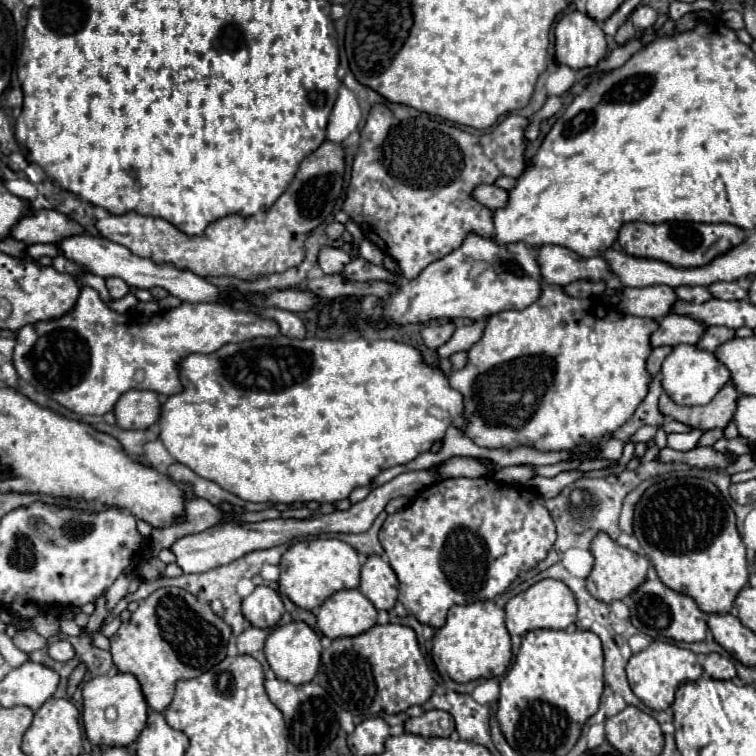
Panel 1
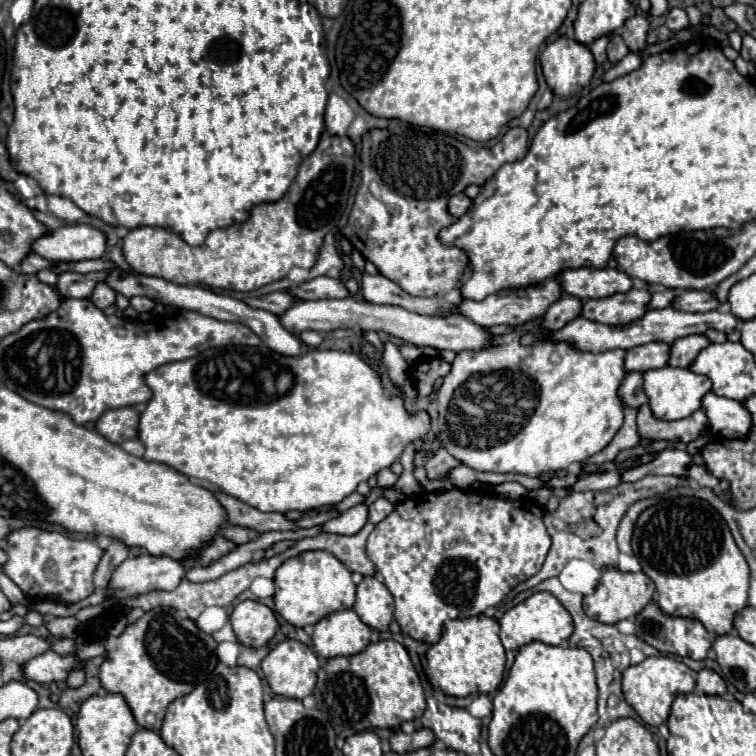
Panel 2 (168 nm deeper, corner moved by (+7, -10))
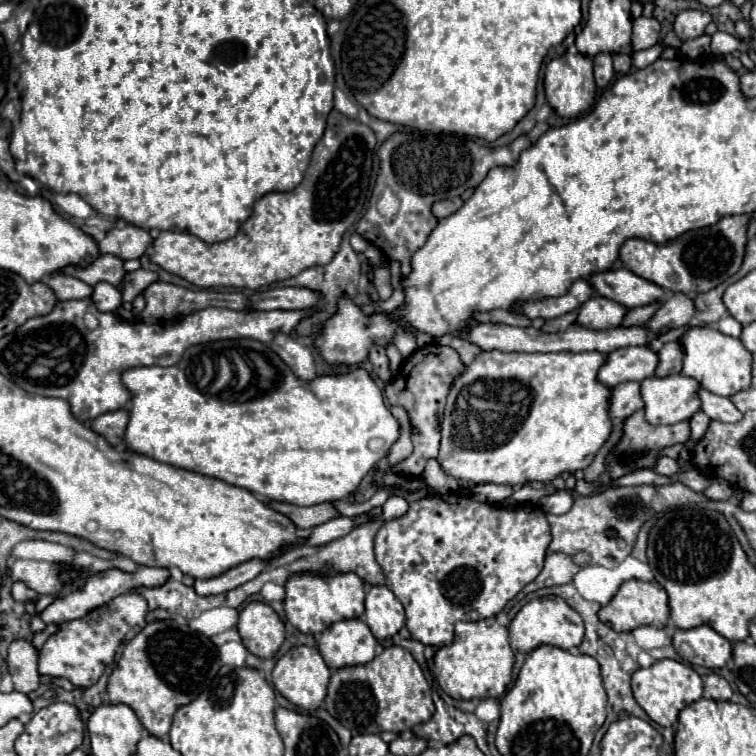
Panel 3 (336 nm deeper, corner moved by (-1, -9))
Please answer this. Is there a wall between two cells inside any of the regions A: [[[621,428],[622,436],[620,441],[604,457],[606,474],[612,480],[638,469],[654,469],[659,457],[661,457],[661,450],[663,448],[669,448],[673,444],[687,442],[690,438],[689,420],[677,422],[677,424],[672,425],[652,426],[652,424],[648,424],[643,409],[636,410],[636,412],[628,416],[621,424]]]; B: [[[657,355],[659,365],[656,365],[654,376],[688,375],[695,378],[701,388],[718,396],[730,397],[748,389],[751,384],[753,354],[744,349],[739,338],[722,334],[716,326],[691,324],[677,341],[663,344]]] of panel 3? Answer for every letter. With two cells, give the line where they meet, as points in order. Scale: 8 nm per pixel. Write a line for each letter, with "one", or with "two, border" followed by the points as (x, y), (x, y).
A: one
B: two, border (677, 340), (682, 348), (680, 373)

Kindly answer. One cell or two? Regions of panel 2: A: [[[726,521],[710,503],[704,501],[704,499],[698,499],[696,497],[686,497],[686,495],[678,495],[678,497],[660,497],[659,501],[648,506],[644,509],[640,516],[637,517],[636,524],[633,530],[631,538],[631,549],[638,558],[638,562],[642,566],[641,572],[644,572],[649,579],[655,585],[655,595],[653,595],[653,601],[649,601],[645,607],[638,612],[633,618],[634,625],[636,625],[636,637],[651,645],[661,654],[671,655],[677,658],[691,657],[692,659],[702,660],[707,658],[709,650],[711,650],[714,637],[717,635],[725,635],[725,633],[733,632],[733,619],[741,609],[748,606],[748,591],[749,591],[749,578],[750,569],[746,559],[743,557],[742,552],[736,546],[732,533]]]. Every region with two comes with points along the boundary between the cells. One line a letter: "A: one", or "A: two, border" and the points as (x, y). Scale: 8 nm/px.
A: two, border (654, 599), (667, 614), (686, 615), (697, 618), (714, 636)

